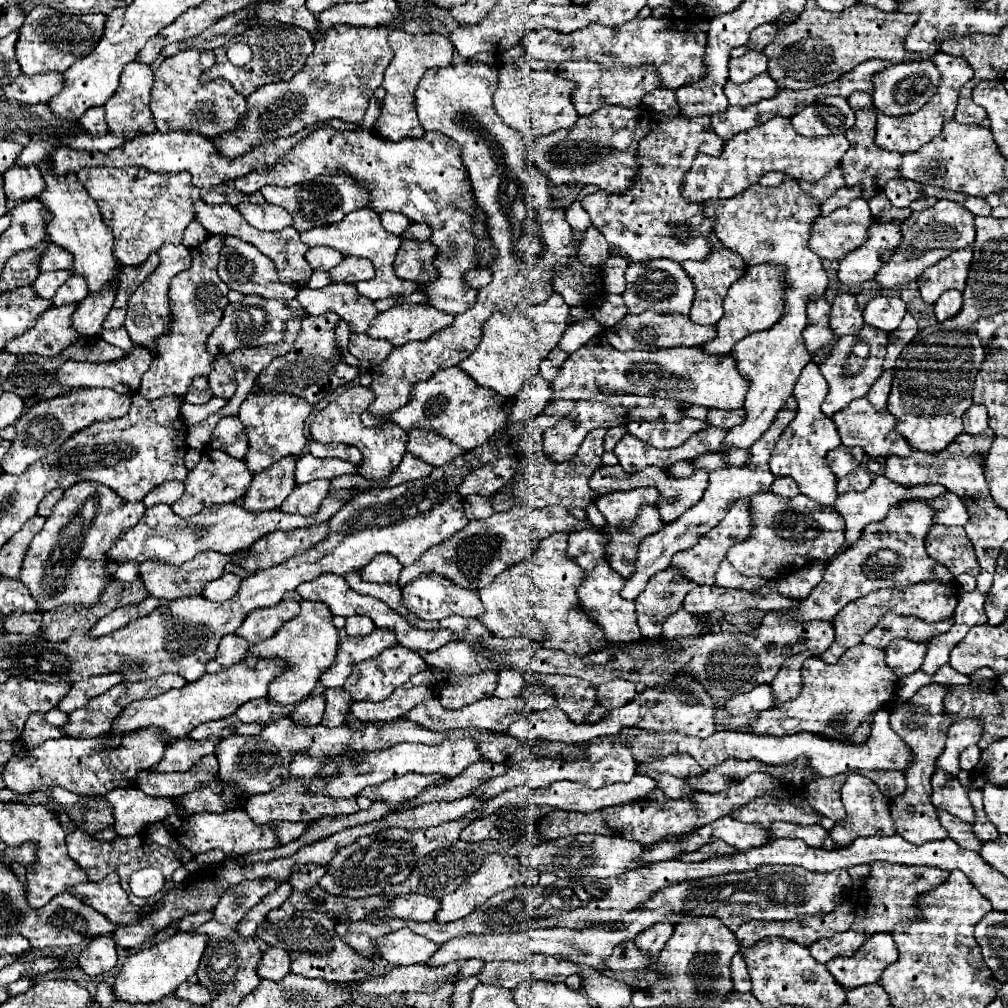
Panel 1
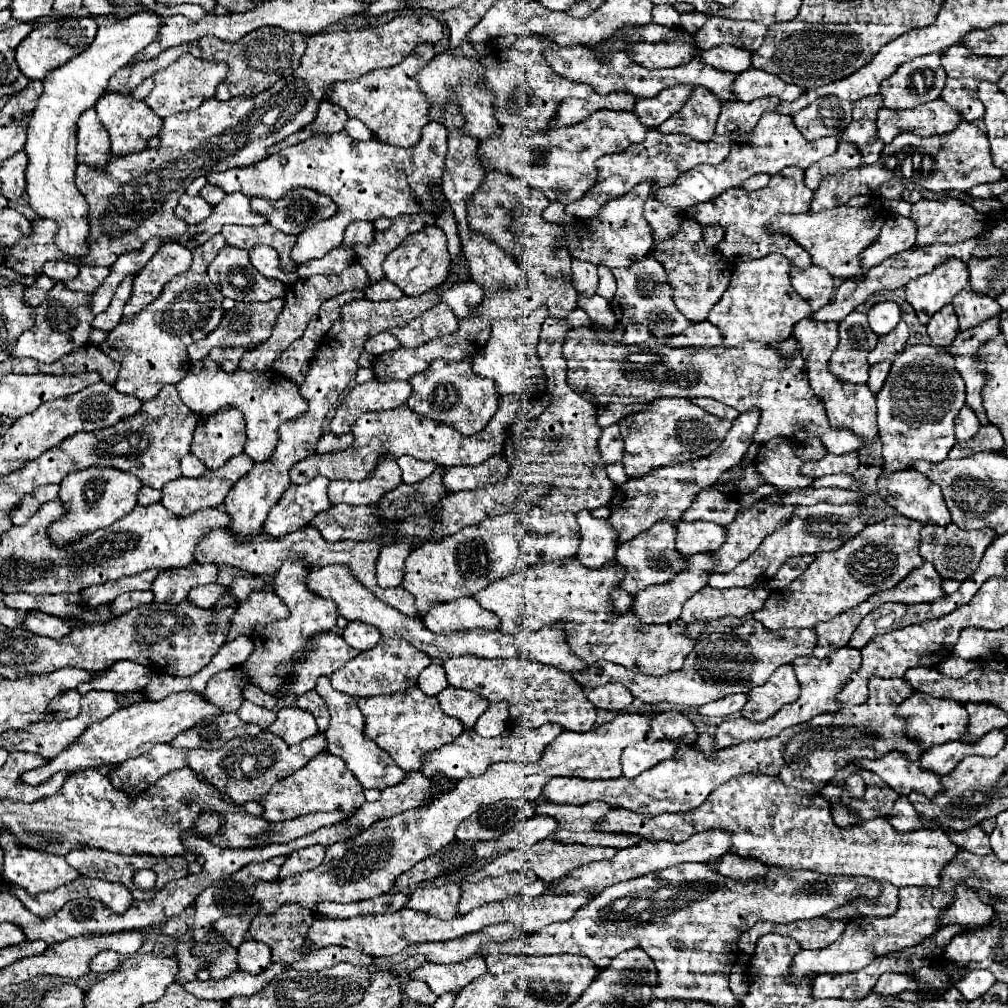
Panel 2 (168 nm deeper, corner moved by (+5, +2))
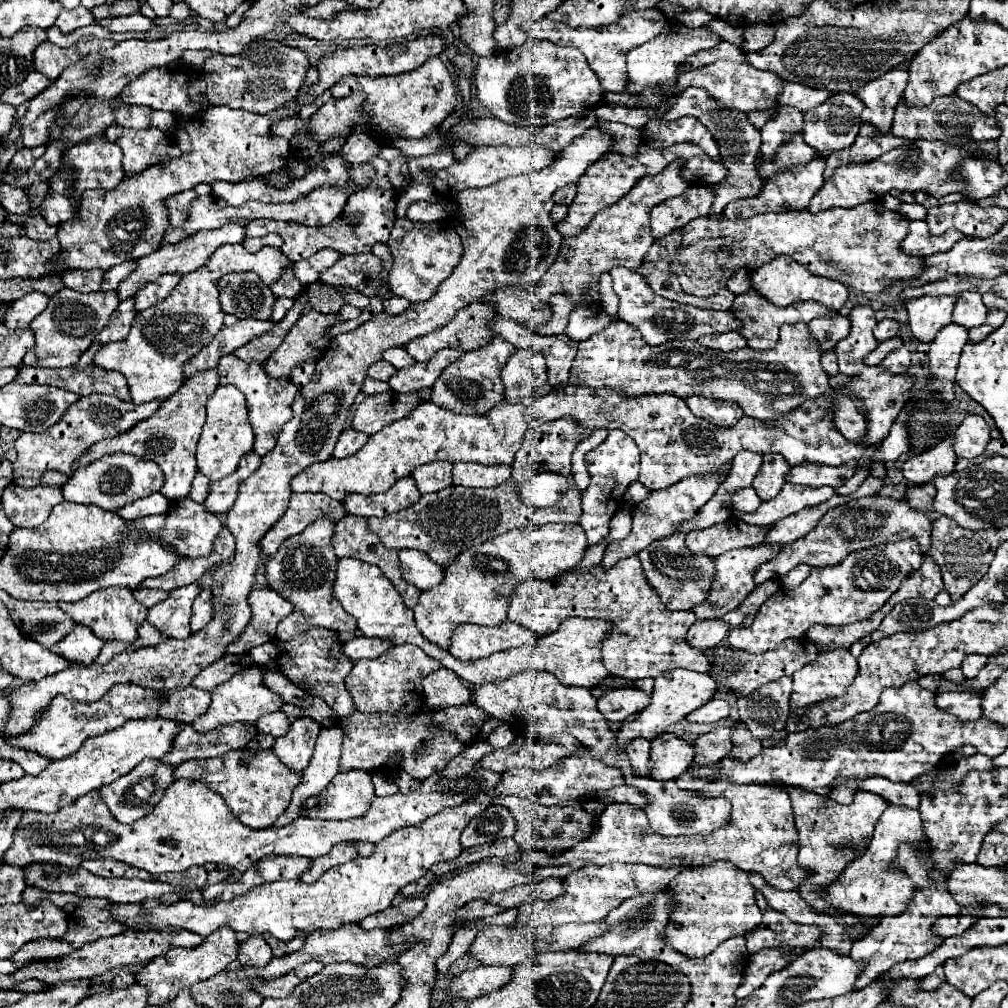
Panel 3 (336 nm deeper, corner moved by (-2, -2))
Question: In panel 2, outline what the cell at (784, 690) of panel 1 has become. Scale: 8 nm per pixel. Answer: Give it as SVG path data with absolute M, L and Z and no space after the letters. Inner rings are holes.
M781 666L775 674L765 682L765 686L757 686L747 692L747 704L741 710L743 718L751 722L765 722L771 714L777 714L783 704L795 702L799 698L799 682L795 678L793 666Z

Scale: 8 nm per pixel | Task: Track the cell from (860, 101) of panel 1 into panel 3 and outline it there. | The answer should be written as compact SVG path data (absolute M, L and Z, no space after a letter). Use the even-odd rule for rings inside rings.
M946 96L940 98L940 102L932 102L926 108L920 106L906 106L900 102L896 106L894 122L892 122L892 134L898 138L914 140L914 138L926 138L926 140L944 140L952 142L954 146L964 146L968 140L988 140L988 138L998 138L1000 126L994 120L994 116L982 114L976 106L970 106L968 102L962 102L958 96Z

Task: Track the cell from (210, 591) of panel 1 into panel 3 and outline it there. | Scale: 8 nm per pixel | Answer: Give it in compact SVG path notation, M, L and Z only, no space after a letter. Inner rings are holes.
M204 588L196 600L194 600L194 606L192 606L192 618L190 618L190 628L192 632L196 630L202 630L210 618L214 614L214 608L212 608L212 592L208 588Z

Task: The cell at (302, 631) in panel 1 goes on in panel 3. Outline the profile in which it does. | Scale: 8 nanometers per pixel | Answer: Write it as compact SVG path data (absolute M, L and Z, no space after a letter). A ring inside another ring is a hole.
M318 520L310 524L302 534L288 538L282 542L278 552L266 562L266 580L272 590L276 590L282 598L294 604L292 614L278 624L276 640L290 642L300 634L306 634L310 628L322 626L328 630L356 630L354 616L350 616L342 604L332 596L334 572L336 572L336 554L332 548L332 530L334 522Z

